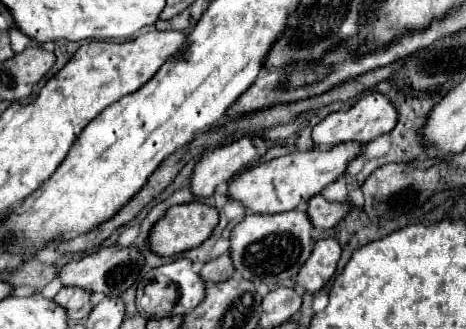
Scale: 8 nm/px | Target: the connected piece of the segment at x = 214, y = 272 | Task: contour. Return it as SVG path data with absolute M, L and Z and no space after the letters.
M224 253L222 257L214 259L214 261L208 261L202 271L200 271L200 277L206 281L206 283L220 283L220 281L226 281L230 279L234 273L234 267L232 267L232 261L230 261L230 255Z

